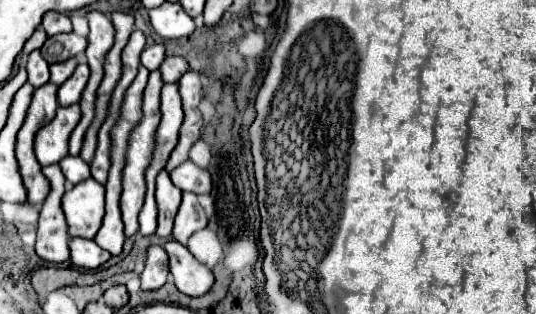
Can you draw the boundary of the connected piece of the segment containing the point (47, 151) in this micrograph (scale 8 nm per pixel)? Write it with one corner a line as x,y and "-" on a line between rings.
58,107
56,117
44,125
34,137
34,153
40,165
58,163
68,155
68,139
76,123
80,121
80,107

